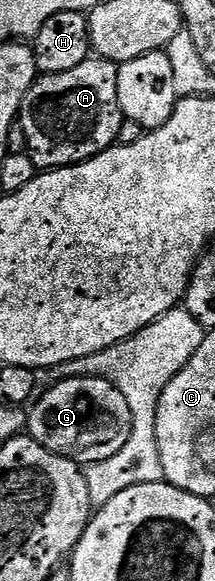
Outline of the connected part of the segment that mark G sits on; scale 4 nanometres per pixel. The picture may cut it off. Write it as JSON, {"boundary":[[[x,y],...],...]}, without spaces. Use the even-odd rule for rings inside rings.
{"boundary":[[[80,377],[65,378],[62,382],[55,383],[45,395],[42,393],[32,403],[33,411],[30,409],[27,414],[27,434],[39,444],[43,444],[43,448],[64,458],[70,458],[75,463],[102,462],[115,456],[115,452],[119,452],[119,448],[127,444],[127,436],[131,436],[133,427],[131,408],[127,408],[127,400],[123,400],[123,392],[119,392],[116,386],[108,382],[106,378]]]}

